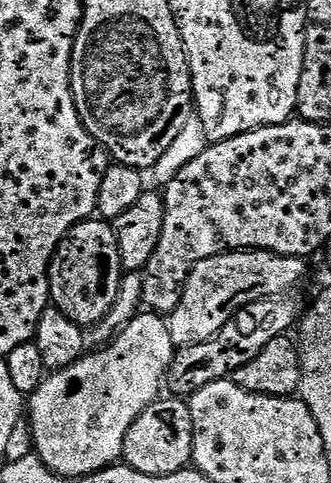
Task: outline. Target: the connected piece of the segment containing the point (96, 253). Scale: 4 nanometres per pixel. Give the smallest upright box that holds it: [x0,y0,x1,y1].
[48,218,123,330]

